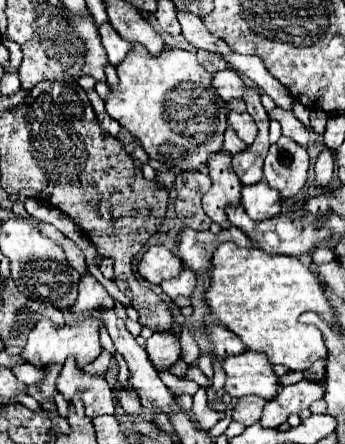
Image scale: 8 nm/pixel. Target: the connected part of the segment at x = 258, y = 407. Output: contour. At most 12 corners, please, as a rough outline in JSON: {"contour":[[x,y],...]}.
{"contour":[[242,397],[232,409],[232,419],[244,427],[254,425],[266,401]]}

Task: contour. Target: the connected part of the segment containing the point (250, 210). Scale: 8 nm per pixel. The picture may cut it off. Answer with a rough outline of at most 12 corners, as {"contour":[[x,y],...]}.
{"contour":[[266,181],[242,187],[242,207],[254,221],[280,213],[280,195]]}

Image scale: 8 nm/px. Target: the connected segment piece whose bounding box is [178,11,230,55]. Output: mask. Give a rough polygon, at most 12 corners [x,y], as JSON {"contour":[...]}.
{"contour":[[178,11],[182,35],[196,49],[228,53],[228,45],[214,39],[200,17]]}

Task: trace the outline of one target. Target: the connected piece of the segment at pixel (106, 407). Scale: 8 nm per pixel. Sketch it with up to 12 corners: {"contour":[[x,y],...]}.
{"contour":[[66,359],[58,391],[78,395],[88,417],[114,413],[108,383]]}

